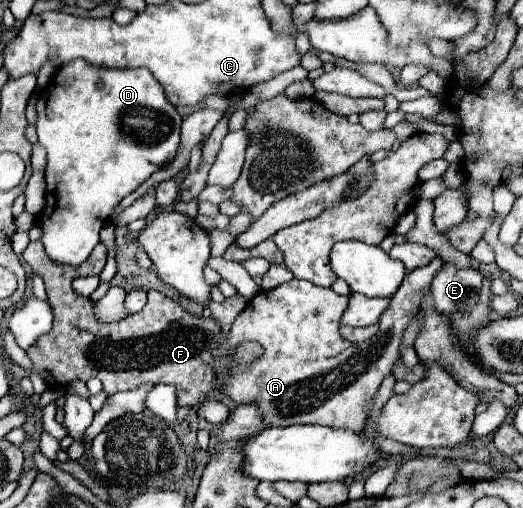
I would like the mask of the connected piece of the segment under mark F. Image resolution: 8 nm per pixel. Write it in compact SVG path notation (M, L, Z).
M29 243L23 251L25 263L29 263L31 269L37 269L37 273L43 277L49 301L55 301L53 329L29 349L29 357L43 381L53 387L61 387L75 379L87 381L97 377L107 395L131 391L145 383L165 383L177 389L177 403L189 407L199 405L213 391L223 393L225 379L215 373L213 361L215 349L225 343L227 333L217 327L213 317L191 315L163 293L149 291L143 311L129 315L125 321L99 323L95 319L93 303L79 297L71 289L71 281L91 273L101 273L105 267L105 257L107 247L103 243L99 243L91 251L89 259L77 267L51 261L43 249L43 243Z

